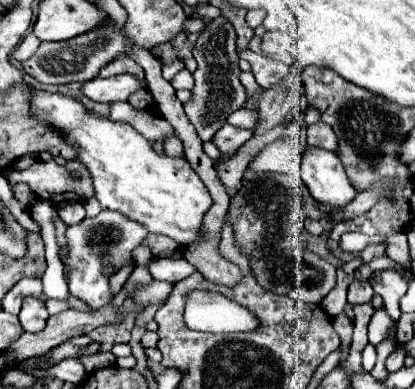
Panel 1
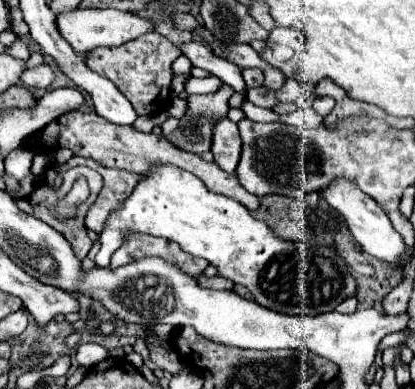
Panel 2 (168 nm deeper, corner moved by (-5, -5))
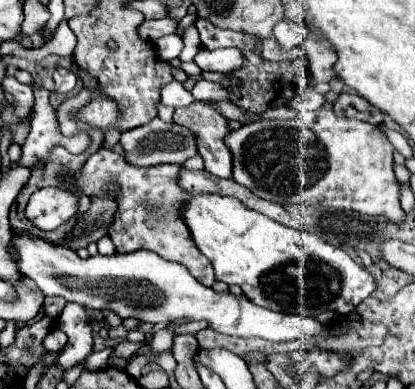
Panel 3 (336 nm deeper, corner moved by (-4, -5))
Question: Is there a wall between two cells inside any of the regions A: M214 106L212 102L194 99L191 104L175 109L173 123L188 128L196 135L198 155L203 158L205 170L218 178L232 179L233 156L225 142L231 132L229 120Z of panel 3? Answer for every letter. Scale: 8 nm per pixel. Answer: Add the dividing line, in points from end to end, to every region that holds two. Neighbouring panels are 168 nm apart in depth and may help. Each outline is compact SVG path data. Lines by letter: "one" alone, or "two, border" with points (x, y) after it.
A: one

